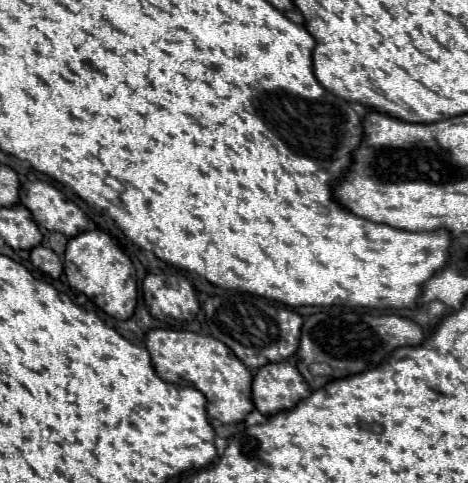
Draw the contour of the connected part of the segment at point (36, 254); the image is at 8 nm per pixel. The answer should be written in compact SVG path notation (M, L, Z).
M35 246L31 250L31 264L35 270L41 270L51 278L59 278L59 274L63 272L61 258L47 246Z

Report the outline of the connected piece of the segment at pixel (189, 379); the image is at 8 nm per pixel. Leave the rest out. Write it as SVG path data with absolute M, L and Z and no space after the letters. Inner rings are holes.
M153 328L145 334L145 348L151 354L151 364L159 378L181 386L193 386L207 398L209 418L235 424L243 422L245 414L251 412L251 372L247 372L245 364L223 342L187 330Z

